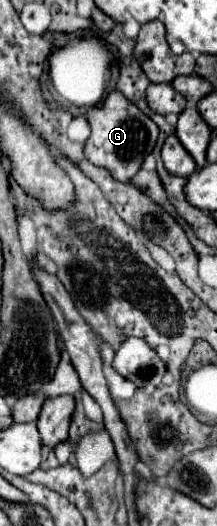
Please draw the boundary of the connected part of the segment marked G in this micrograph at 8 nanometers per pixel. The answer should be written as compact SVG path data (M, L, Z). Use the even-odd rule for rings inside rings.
M110 92L102 106L92 106L86 112L90 124L90 138L84 144L84 156L100 168L106 168L110 176L118 182L130 182L140 170L144 158L154 150L158 140L158 126L138 110L136 104L130 104L124 94Z

